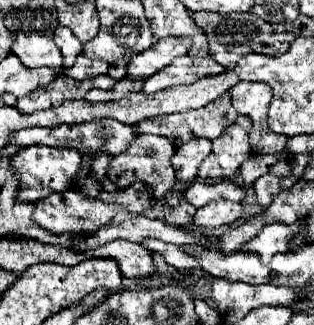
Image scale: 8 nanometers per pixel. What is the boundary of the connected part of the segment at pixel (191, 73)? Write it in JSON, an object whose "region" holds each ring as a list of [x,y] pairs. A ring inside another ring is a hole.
{"region":[[[177,57],[177,59],[173,59],[173,63],[169,67],[161,69],[157,75],[151,75],[149,79],[145,79],[143,91],[151,95],[151,93],[157,93],[157,91],[173,87],[173,85],[189,85],[205,75],[217,75],[223,71],[225,71],[225,67],[219,65],[211,57],[197,57],[197,59]]]}

